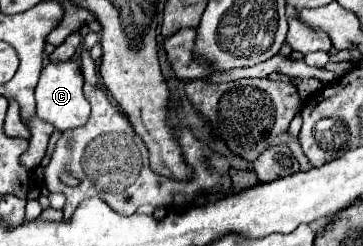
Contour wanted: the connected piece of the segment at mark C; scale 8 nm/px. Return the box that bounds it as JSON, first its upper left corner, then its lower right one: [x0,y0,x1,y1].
[35,61,91,131]

